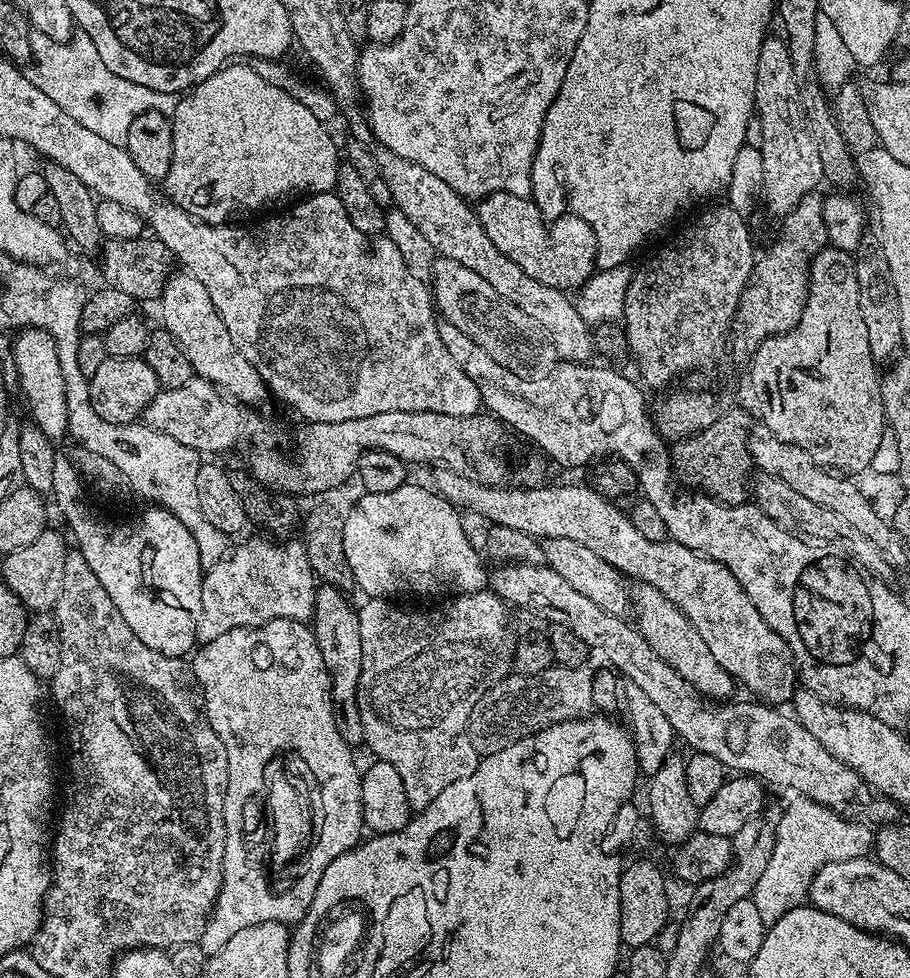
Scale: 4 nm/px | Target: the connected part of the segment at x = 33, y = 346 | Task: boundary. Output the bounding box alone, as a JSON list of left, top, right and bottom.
[12,327,69,442]

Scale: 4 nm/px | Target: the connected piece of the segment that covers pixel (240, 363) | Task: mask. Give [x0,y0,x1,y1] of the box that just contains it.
[158,272,270,406]

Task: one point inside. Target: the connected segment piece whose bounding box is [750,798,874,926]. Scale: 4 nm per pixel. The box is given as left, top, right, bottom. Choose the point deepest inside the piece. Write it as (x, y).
(810, 835)

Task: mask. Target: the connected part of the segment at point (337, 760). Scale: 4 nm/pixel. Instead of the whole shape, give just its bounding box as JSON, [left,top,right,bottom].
[194,618,365,954]

